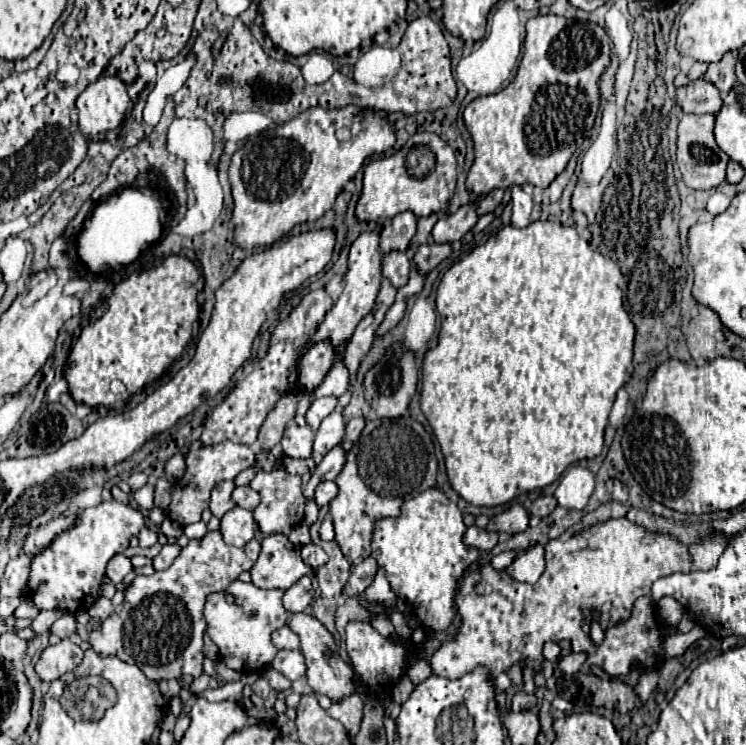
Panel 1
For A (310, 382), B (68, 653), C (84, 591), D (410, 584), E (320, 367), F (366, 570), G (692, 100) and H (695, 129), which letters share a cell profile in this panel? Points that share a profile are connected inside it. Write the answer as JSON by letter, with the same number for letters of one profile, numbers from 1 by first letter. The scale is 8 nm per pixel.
{"A":1,"B":2,"C":3,"D":4,"E":1,"F":5,"G":6,"H":7}

